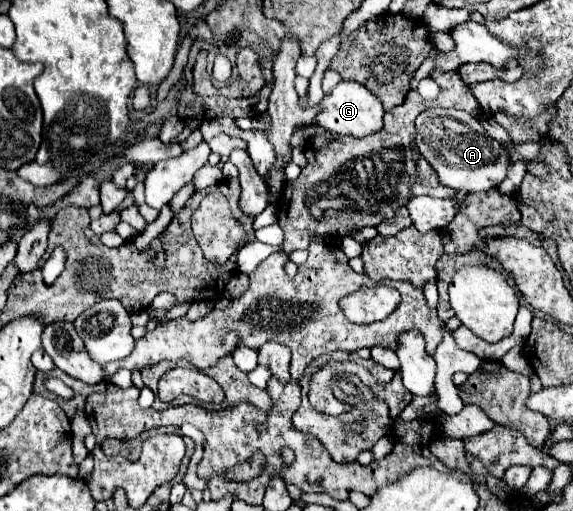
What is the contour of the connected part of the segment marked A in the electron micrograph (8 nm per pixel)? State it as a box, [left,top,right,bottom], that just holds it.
[416,108,510,192]

